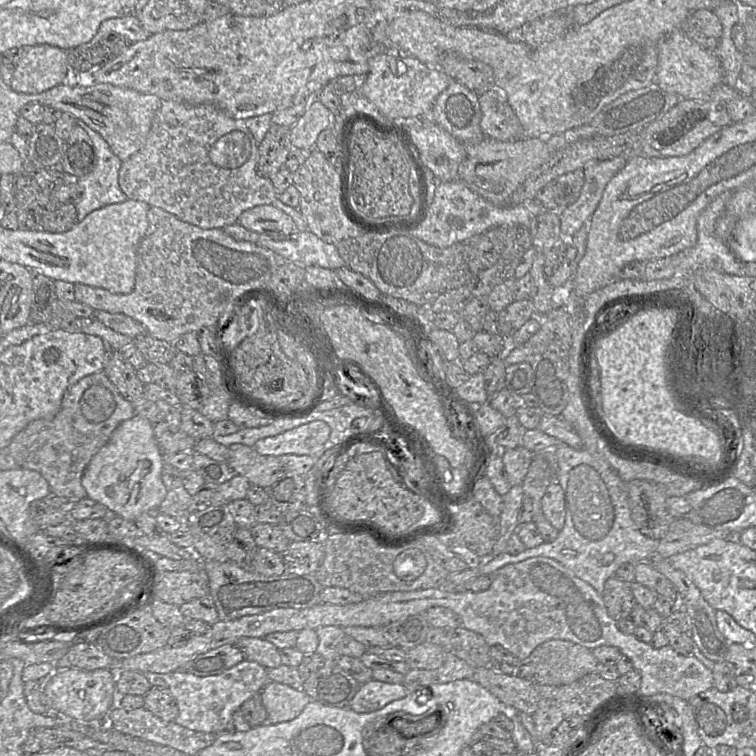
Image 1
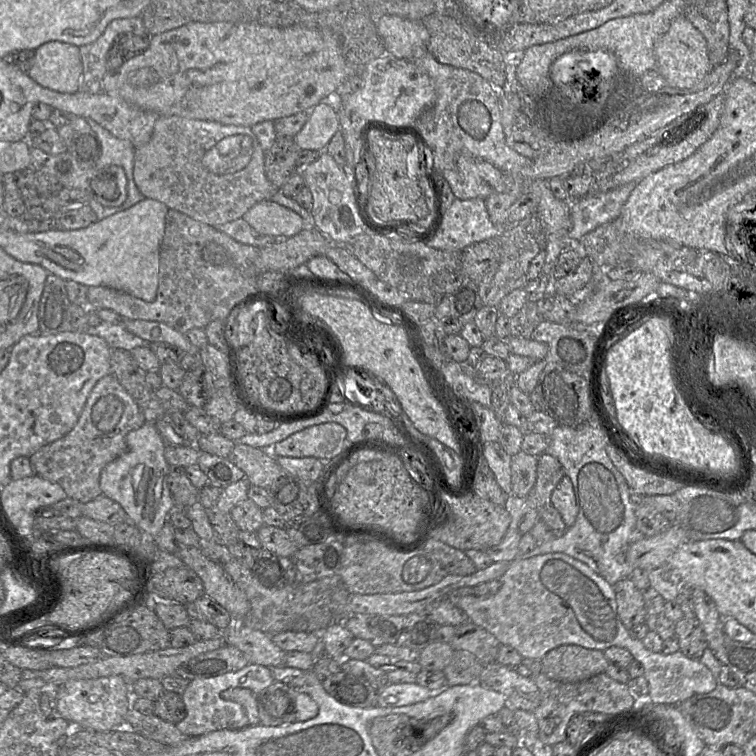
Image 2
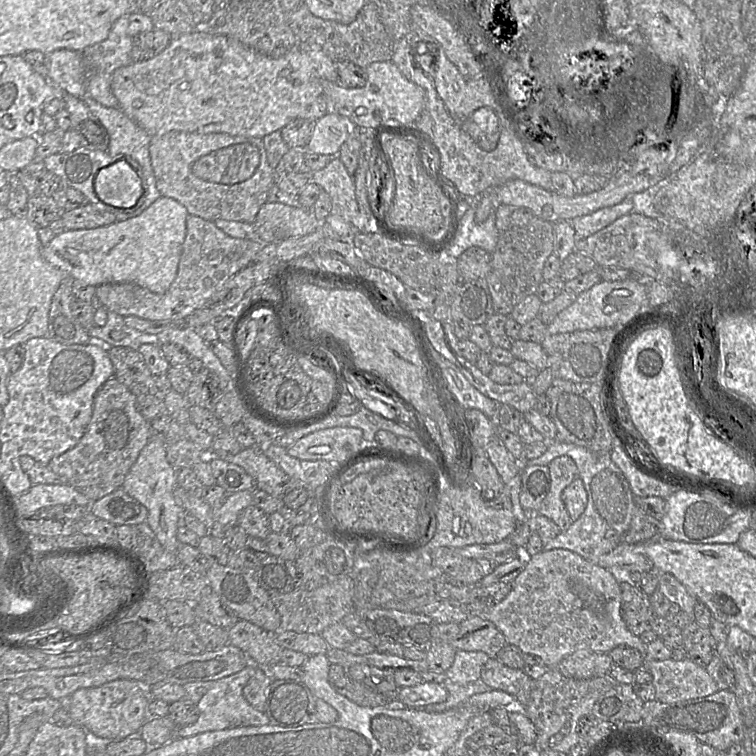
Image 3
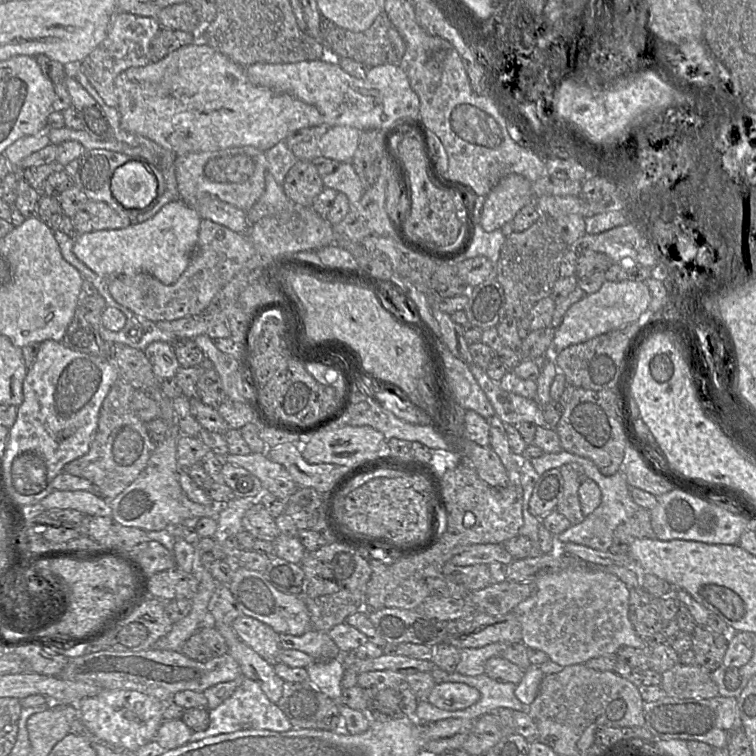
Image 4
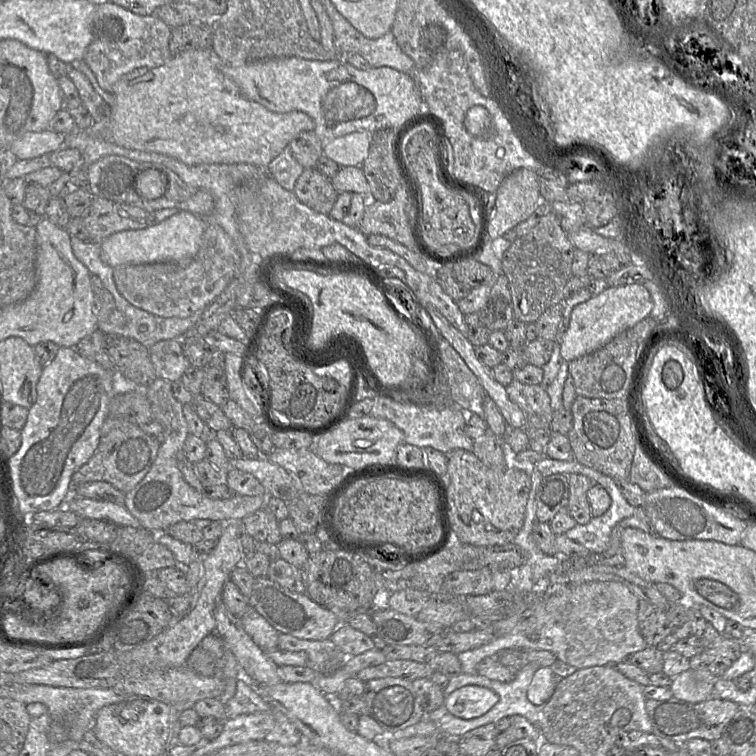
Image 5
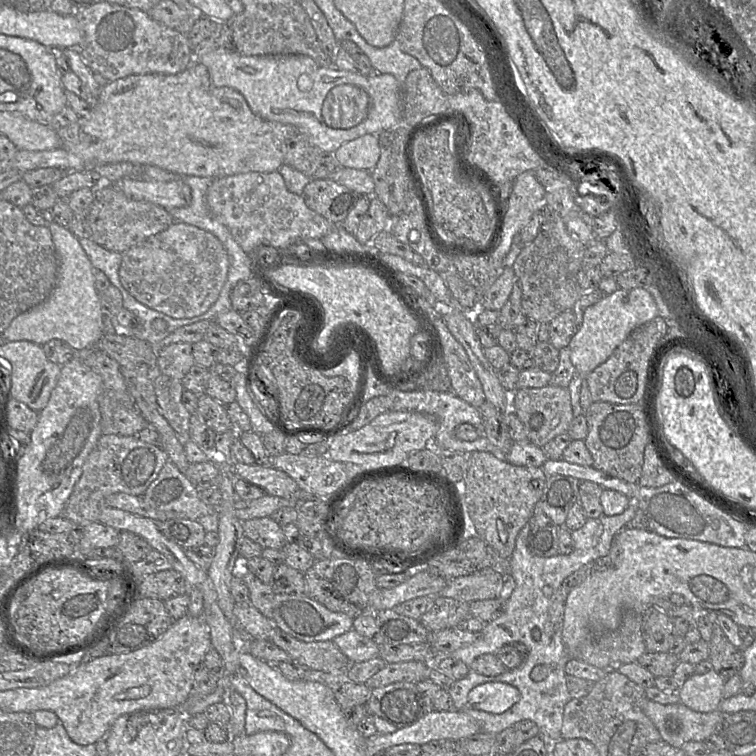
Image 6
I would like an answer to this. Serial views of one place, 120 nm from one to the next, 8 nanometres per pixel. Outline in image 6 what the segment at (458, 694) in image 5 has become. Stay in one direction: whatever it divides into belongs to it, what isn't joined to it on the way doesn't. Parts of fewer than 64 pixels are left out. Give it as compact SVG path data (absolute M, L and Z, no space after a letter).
M500 682L482 683L468 694L468 708L489 714L502 714L520 700L519 690Z

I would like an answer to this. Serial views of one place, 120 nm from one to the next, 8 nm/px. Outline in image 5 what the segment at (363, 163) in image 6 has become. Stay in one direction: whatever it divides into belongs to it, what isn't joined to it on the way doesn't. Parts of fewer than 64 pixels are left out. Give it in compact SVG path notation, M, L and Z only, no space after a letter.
M352 132L323 143L323 155L340 167L361 166L368 156L370 143L370 132Z

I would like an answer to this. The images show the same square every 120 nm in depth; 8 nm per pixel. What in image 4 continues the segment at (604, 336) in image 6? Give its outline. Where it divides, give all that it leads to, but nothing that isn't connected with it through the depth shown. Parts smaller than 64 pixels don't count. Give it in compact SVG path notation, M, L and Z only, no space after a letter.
M605 281L598 291L586 294L566 311L561 324L555 329L551 355L555 356L570 345L586 342L594 337L636 322L640 315L647 310L650 300L650 291L644 282Z

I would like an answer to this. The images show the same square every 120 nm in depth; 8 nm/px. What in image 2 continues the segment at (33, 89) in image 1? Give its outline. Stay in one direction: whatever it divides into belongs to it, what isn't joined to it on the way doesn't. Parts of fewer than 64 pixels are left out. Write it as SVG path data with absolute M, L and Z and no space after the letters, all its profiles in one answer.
M61 41L44 43L35 50L33 63L26 72L40 86L61 93L80 91L83 65L79 47Z

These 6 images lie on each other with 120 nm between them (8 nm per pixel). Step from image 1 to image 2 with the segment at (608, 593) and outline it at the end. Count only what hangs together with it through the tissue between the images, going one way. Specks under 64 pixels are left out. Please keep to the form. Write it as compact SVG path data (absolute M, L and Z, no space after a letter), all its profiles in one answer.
M628 578L617 581L613 588L616 596L617 614L624 626L630 629L643 623L648 613L643 591L637 589Z

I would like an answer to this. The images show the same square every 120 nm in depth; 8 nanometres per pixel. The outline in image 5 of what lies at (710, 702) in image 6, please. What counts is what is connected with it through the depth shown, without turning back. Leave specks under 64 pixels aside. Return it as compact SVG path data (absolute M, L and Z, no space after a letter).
M689 669L674 677L669 688L677 699L700 703L712 697L717 678L707 669Z

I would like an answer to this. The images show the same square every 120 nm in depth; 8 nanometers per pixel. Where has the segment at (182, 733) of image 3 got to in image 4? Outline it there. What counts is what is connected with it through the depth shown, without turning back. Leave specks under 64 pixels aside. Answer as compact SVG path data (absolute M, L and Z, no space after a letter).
M240 676L238 680L239 685L233 694L219 706L209 710L208 727L203 731L193 732L190 741L198 741L218 734L232 733L246 729L264 729L283 732L293 728L278 703L270 701L256 681L243 676Z

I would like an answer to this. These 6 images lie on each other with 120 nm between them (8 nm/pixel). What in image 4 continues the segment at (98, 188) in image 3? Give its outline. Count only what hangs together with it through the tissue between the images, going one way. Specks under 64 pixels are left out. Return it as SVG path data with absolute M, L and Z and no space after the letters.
M130 161L114 171L110 188L123 207L145 208L159 201L165 192L165 181L161 172L147 161Z

